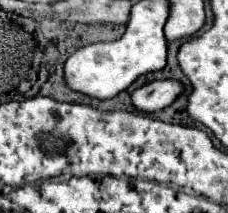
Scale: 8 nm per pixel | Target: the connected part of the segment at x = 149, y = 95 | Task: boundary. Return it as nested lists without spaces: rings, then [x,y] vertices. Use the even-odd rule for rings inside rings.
[[[170,79],[152,81],[152,83],[138,87],[132,93],[132,105],[138,111],[154,113],[154,111],[168,107],[180,93],[182,93],[182,83],[178,81],[170,81]]]

